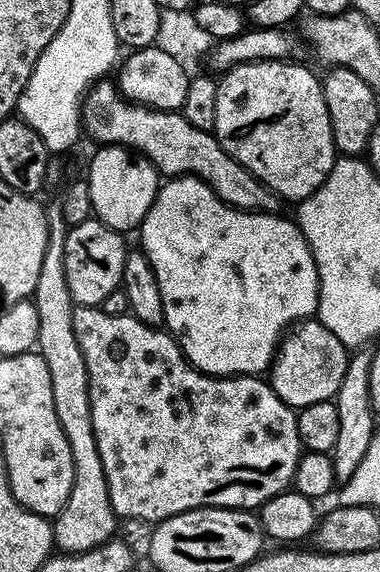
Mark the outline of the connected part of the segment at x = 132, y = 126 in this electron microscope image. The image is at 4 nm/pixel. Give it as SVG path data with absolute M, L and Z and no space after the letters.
M113 81L94 83L80 108L84 134L98 139L98 144L127 147L145 155L162 176L193 175L202 179L222 201L240 211L277 213L282 210L281 196L263 185L263 181L259 181L246 167L239 165L235 157L227 154L216 134L195 129L195 125L191 125L180 113L155 111L152 107L130 103Z

